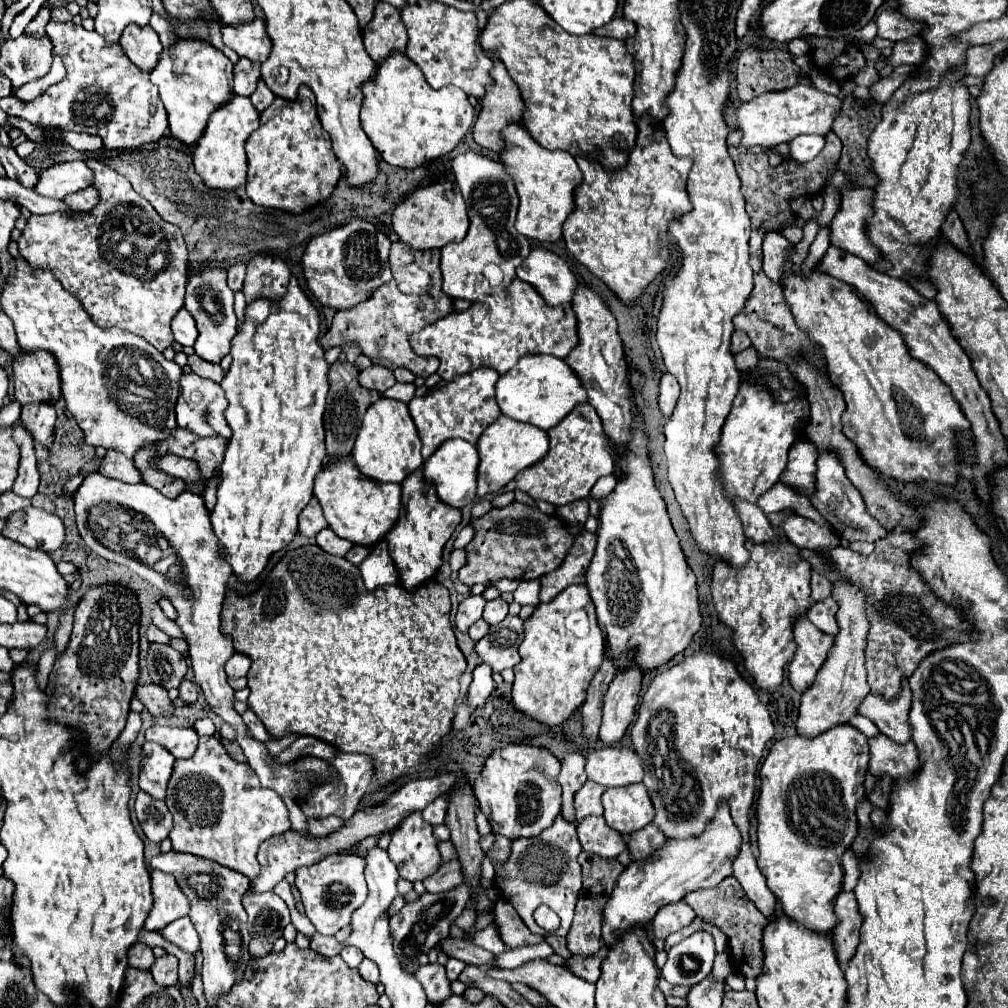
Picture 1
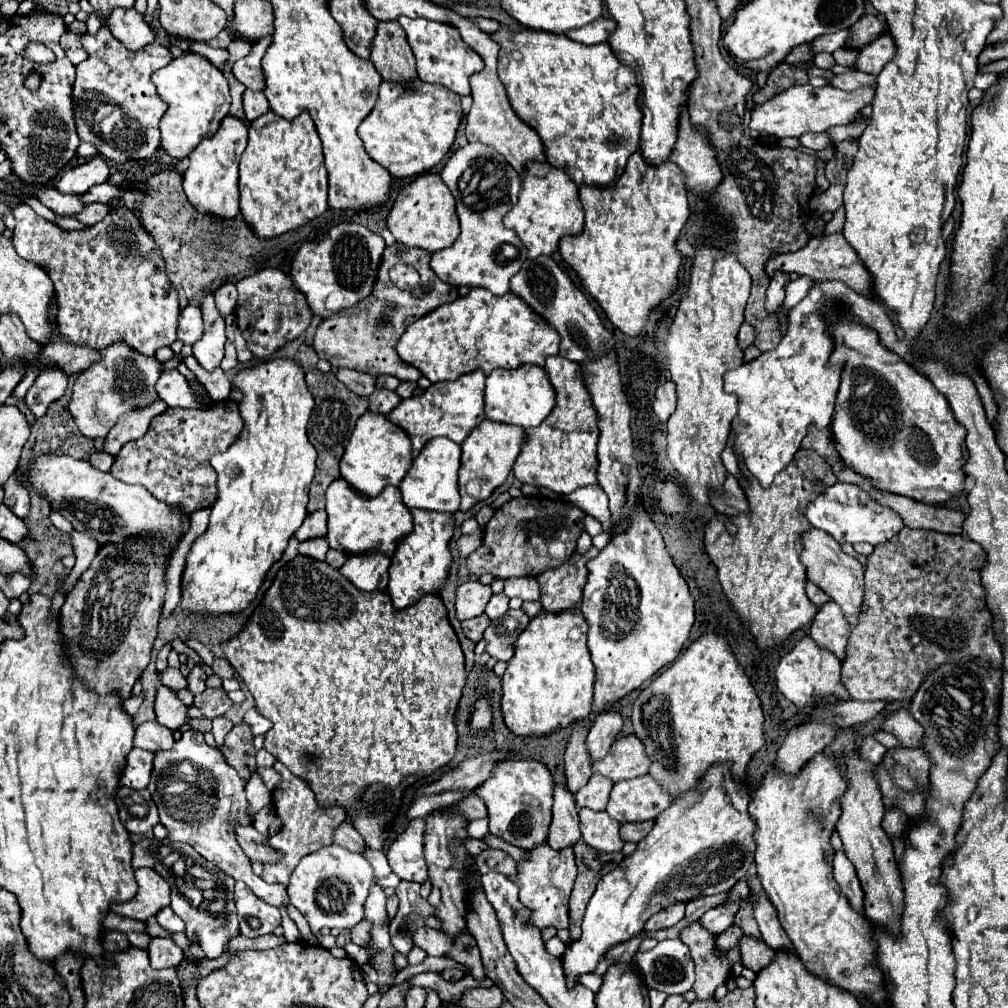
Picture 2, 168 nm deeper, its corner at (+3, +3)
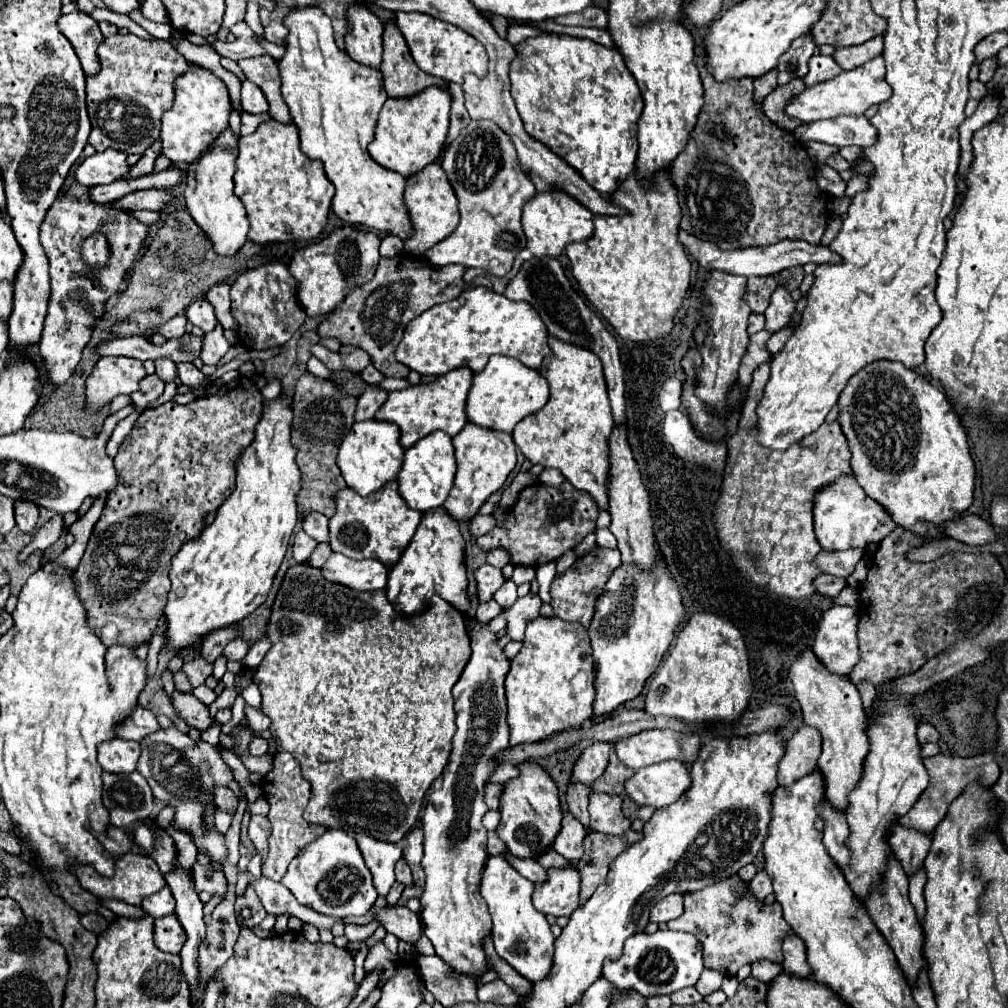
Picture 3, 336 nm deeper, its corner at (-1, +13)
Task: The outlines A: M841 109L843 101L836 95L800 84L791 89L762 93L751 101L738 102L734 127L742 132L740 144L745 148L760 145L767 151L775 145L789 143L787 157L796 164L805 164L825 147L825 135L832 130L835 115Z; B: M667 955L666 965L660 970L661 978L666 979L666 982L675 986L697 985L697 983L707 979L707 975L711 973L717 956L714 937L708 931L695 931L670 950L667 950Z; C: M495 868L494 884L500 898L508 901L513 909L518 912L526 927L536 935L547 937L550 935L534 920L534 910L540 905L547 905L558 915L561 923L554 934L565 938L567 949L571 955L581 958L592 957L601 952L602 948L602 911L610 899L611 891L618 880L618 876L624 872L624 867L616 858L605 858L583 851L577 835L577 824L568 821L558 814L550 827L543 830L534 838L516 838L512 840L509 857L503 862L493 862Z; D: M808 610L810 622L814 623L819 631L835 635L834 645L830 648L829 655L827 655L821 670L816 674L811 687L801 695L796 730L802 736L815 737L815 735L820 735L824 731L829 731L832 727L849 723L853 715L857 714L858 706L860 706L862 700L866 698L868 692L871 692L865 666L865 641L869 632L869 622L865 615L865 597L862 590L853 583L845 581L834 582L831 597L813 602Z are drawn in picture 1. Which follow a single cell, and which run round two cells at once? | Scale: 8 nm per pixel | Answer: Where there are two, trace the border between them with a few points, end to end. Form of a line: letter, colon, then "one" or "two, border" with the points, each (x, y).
A: two, border (824, 136), (816, 133), (802, 133), (796, 136), (790, 143)
B: one
C: two, border (582, 850), (577, 856), (582, 884), (577, 892), (574, 914), (565, 937)
D: two, border (830, 597), (838, 605), (835, 613), (838, 628), (836, 635)

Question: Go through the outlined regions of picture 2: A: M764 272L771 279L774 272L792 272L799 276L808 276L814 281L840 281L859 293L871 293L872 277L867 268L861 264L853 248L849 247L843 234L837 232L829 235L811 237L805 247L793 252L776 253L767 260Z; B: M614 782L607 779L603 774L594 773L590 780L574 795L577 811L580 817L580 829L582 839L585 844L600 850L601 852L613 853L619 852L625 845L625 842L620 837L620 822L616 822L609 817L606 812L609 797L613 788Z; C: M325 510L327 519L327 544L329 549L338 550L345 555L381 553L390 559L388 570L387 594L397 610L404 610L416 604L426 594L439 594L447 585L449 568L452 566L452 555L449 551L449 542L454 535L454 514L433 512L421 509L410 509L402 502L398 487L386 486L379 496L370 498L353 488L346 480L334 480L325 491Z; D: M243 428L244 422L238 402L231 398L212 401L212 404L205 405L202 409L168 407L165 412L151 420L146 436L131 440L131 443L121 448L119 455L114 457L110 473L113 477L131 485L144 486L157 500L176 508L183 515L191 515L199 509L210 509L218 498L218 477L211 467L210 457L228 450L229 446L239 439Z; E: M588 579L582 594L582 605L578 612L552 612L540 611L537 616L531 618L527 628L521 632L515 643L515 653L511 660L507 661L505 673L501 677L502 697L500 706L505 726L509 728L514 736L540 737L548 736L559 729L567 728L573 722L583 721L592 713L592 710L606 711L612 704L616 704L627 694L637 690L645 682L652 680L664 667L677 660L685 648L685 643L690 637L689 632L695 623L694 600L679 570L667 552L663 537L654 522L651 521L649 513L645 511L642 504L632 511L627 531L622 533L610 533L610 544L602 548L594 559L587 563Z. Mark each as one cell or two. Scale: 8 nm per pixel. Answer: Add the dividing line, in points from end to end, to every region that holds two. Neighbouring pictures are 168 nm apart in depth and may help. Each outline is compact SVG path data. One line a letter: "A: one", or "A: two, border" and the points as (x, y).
A: one
B: two, border (577, 810), (586, 807), (605, 811)
C: two, border (410, 509), (412, 529), (398, 542), (390, 559)
D: one
E: two, border (580, 610), (587, 624), (586, 646), (595, 669), (593, 698), (591, 702), (593, 708)

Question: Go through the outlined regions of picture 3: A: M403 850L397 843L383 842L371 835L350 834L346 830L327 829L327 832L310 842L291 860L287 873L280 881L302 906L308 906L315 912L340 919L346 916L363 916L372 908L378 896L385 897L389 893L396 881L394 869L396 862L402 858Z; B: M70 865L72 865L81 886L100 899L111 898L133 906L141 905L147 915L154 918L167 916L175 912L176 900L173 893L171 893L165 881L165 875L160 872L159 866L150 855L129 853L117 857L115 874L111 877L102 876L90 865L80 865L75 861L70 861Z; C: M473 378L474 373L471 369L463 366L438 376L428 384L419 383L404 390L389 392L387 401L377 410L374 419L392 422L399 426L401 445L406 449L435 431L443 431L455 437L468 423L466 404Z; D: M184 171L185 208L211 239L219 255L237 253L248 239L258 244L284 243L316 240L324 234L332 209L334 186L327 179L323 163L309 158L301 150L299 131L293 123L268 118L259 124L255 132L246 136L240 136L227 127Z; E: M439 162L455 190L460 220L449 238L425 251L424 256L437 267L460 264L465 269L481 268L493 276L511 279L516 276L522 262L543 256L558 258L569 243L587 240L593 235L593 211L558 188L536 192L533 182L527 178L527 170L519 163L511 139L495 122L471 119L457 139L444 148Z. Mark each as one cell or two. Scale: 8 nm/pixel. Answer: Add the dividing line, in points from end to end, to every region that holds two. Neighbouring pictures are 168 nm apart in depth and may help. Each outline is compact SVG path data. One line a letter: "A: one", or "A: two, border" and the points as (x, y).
A: two, border (353, 834), (363, 861), (370, 871), (378, 895)
B: two, border (166, 885), (157, 892), (145, 897), (139, 904)
C: one
D: two, border (240, 136), (234, 162), (233, 190), (245, 209), (249, 223), (248, 238)
E: two, border (536, 192), (522, 206), (521, 226), (525, 245), (514, 259), (511, 271), (506, 276)

